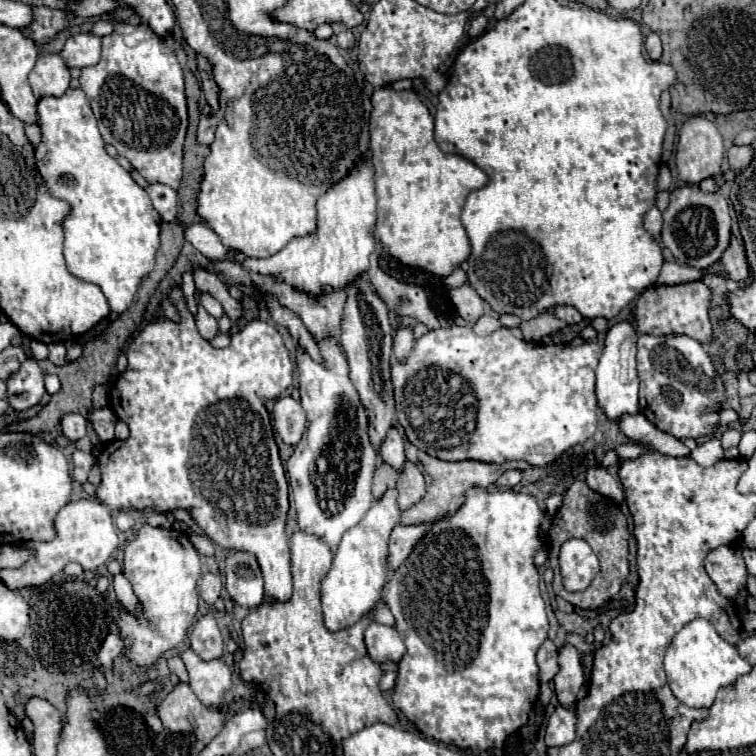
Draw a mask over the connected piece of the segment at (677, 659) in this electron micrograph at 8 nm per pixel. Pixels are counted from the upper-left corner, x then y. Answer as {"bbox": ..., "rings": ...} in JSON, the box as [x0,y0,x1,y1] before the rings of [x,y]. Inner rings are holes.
{"bbox":[664,619,752,709],"rings":[[[706,619],[690,621],[682,629],[682,633],[678,633],[674,637],[674,641],[668,645],[664,667],[666,667],[668,683],[670,683],[676,699],[680,699],[688,707],[704,707],[704,709],[710,709],[710,705],[716,697],[716,691],[720,687],[734,685],[734,681],[740,675],[744,675],[752,669],[752,665],[748,665],[748,661],[738,655],[736,647],[726,643],[716,633],[714,625],[708,623]]]}

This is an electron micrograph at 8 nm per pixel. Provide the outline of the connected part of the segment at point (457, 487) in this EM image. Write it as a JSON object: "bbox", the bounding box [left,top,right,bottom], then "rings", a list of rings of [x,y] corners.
{"bbox":[402,441,516,523],"rings":[[[406,441],[406,447],[408,447],[410,461],[420,461],[422,463],[424,479],[426,479],[428,485],[426,485],[426,495],[422,497],[422,501],[402,513],[402,523],[422,523],[426,519],[442,519],[446,515],[454,515],[454,511],[458,511],[464,505],[464,495],[466,495],[468,489],[472,489],[472,487],[488,489],[488,485],[494,485],[496,479],[504,471],[508,471],[510,467],[516,469],[514,461],[512,461],[512,465],[510,463],[482,463],[482,461],[448,463],[448,461],[440,461],[436,457],[426,455],[424,451],[420,451],[418,447],[414,447],[408,441]]]}

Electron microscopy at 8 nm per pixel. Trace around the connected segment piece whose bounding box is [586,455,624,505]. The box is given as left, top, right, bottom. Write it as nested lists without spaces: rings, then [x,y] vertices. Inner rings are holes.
[[[590,455],[590,467],[588,467],[588,473],[586,473],[586,483],[592,491],[608,497],[610,501],[614,501],[616,505],[620,505],[624,501],[624,491],[618,483],[616,477],[612,477],[606,469],[602,467],[596,467],[594,465],[594,457]]]

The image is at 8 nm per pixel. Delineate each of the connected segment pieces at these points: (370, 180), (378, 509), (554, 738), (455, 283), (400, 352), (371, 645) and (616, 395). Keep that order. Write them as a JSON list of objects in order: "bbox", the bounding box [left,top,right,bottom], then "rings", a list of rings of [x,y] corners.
[{"bbox":[240,157,376,297],"rings":[[[370,157],[362,159],[362,167],[354,167],[342,183],[336,183],[326,195],[318,199],[318,231],[314,235],[292,239],[280,253],[268,259],[246,257],[240,265],[248,271],[270,275],[288,283],[296,291],[320,297],[324,287],[340,291],[360,279],[368,271],[368,257],[374,251],[376,227],[376,195],[374,169]]]},{"bbox":[322,491,400,631],"rings":[[[386,491],[386,495],[364,515],[364,519],[342,537],[338,551],[334,553],[332,567],[322,581],[324,623],[330,631],[352,627],[362,615],[372,613],[376,605],[382,603],[382,589],[388,583],[388,537],[400,521],[396,499],[398,491]]]},{"bbox":[544,705,578,747],"rings":[[[558,705],[548,721],[544,743],[548,747],[562,747],[572,743],[576,737],[576,721],[578,719],[574,709],[564,709],[562,705]]]},{"bbox":[444,267,468,289],"rings":[[[458,267],[454,273],[450,273],[446,279],[444,279],[444,283],[450,287],[450,289],[454,289],[454,287],[460,287],[460,285],[464,285],[468,279],[466,279],[466,269],[464,267]]]},{"bbox":[392,327,414,363],"rings":[[[402,327],[402,329],[398,329],[396,335],[394,335],[394,345],[392,345],[392,351],[394,351],[396,361],[404,363],[404,361],[408,359],[408,355],[410,355],[412,347],[414,347],[412,329],[410,329],[410,327]]]},{"bbox":[364,621,406,663],"rings":[[[370,621],[364,633],[364,641],[366,641],[368,655],[378,663],[386,663],[386,661],[398,663],[406,653],[400,633],[394,627],[380,625],[376,621]]]},{"bbox":[596,321,638,421],"rings":[[[632,321],[616,323],[608,329],[604,353],[596,369],[596,399],[598,407],[610,421],[618,421],[622,415],[638,413],[638,373],[636,373],[636,341],[638,333]]]}]

